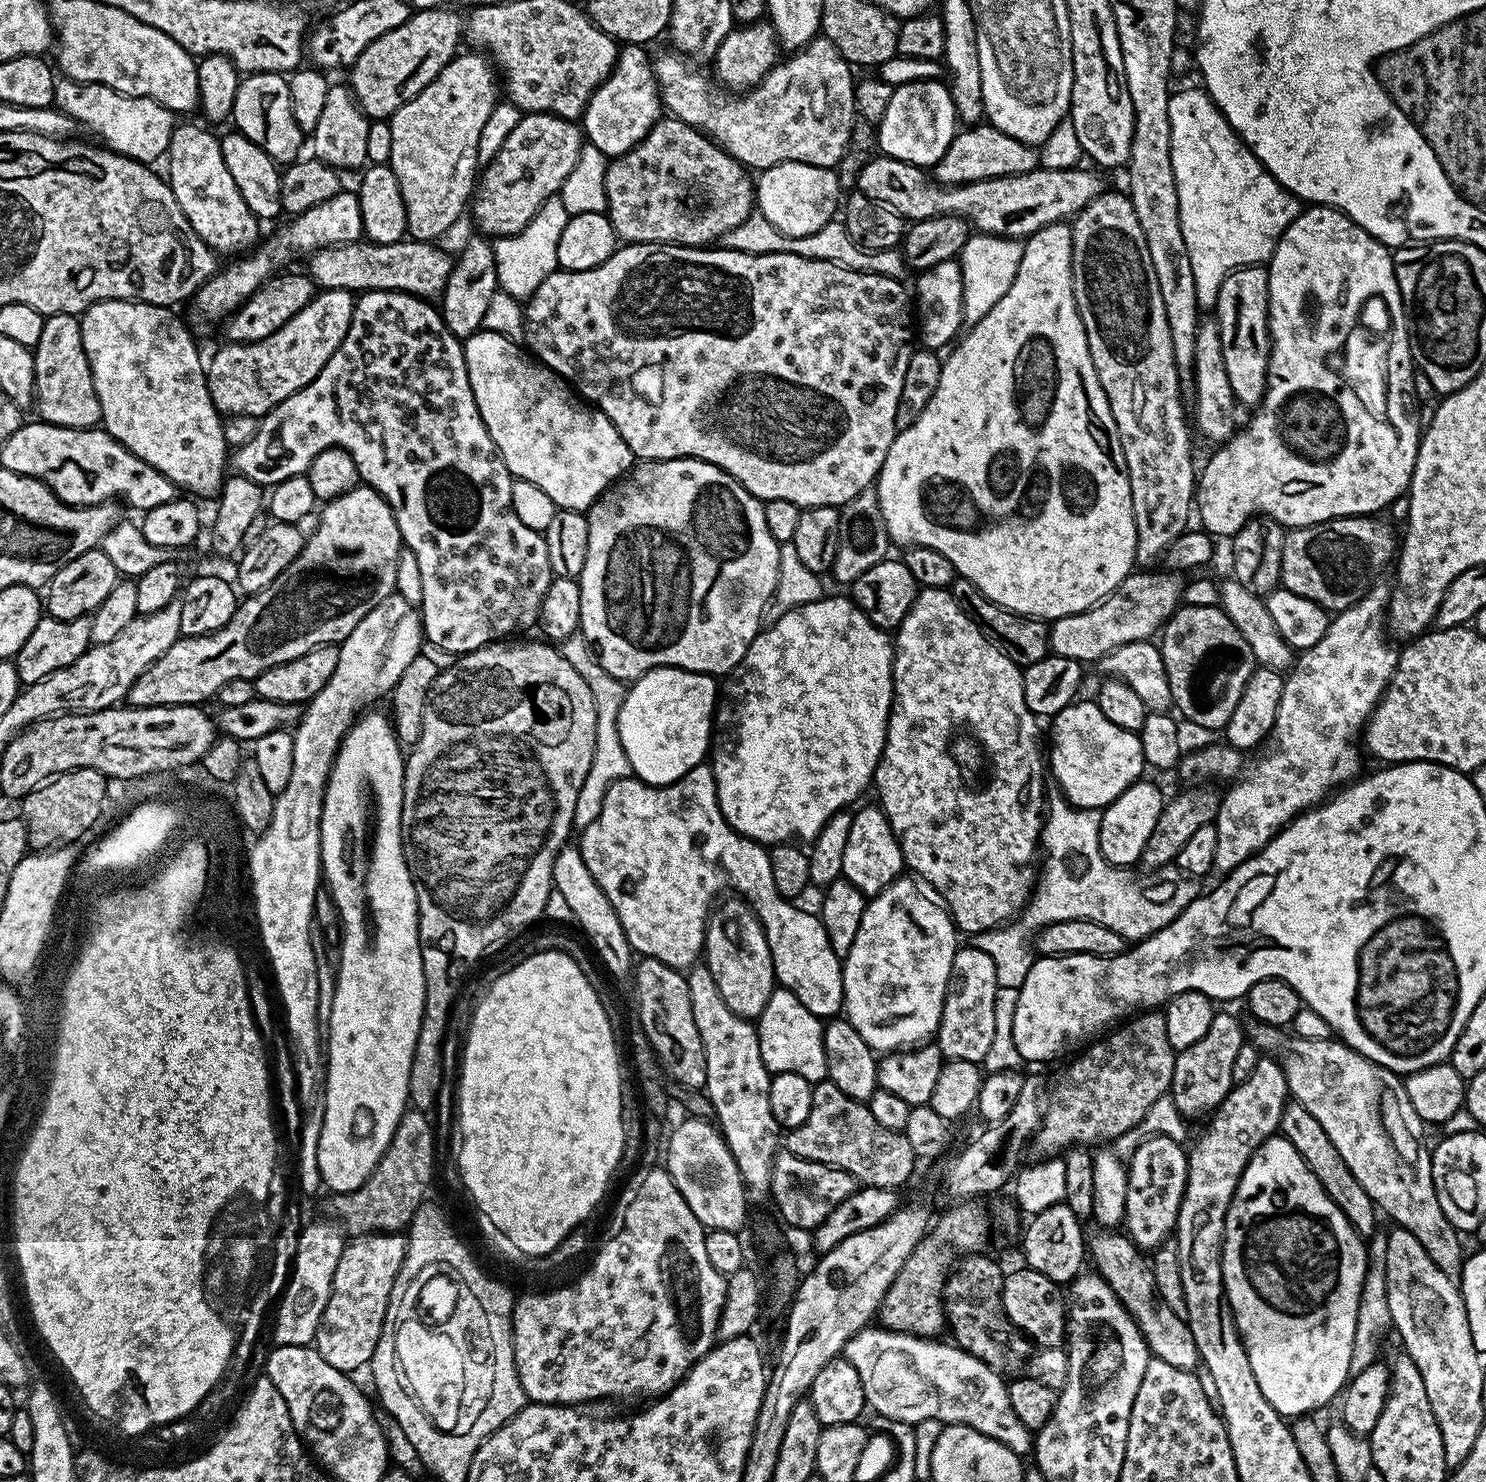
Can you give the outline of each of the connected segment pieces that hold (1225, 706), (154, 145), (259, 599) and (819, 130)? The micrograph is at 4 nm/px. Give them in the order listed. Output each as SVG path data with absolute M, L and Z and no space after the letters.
M1184 604L1177 608L1159 633L1158 647L1166 666L1166 678L1170 682L1175 711L1200 728L1222 730L1226 727L1230 722L1230 714L1234 714L1234 706L1238 706L1238 698L1242 698L1242 690L1246 690L1246 682L1250 682L1250 674L1256 671L1258 665L1249 643L1223 609L1215 604Z
M60 78L56 81L55 107L66 113L77 125L89 128L96 136L101 136L103 143L111 151L120 153L121 156L128 156L131 160L141 162L153 162L165 155L168 150L168 143L172 137L174 127L174 113L166 106L154 102L145 96L127 96L118 90L114 90L105 84L79 84L76 80Z
M357 486L346 494L327 501L323 505L324 513L320 516L320 525L313 530L304 541L304 548L266 586L261 592L245 595L237 603L234 618L222 626L222 630L214 630L214 634L205 636L181 636L144 671L130 686L126 697L127 703L134 708L153 708L154 706L170 706L171 704L203 705L217 695L226 682L235 680L255 681L266 670L278 666L282 662L290 662L294 658L302 658L310 650L321 644L339 645L374 606L378 606L387 596L396 592L398 578L398 562L402 551L402 541L396 516L391 506L373 488Z
M822 34L817 35L815 40L811 40L805 47L793 51L792 56L788 61L785 59L783 62L777 63L776 67L771 68L768 73L760 79L759 84L754 88L747 89L737 100L727 100L724 96L712 96L712 92L708 89L708 84L700 76L695 76L686 63L685 57L680 54L671 54L672 56L655 57L654 67L656 69L656 83L660 89L660 99L663 107L668 108L673 117L677 120L685 120L686 123L691 124L692 127L703 129L711 139L715 140L724 151L729 152L735 160L739 160L741 164L747 166L752 170L763 170L781 164L782 162L806 162L814 166L822 166L823 168L835 169L840 163L842 154L848 145L850 138L850 130L852 129L852 121L857 119L856 115L856 90L854 87L854 79L852 80L853 69L850 67L848 61L842 58L842 54L834 46L834 42L830 42Z

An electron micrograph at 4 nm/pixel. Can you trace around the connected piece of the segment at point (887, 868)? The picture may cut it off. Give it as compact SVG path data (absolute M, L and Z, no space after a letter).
M873 806L862 809L860 813L857 811L852 818L850 838L846 838L846 855L842 857L843 879L858 886L863 896L871 898L901 879L905 868L900 843L896 841L896 835L883 808Z

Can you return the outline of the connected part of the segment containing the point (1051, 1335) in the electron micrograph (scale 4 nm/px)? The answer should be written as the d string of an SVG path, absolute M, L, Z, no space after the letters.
M1020 1266L1017 1272L1009 1271L1004 1277L1002 1306L1013 1326L1024 1333L1033 1345L1059 1348L1065 1343L1068 1331L1066 1296L1061 1285L1046 1278L1046 1274L1038 1274L1038 1270L1027 1266Z

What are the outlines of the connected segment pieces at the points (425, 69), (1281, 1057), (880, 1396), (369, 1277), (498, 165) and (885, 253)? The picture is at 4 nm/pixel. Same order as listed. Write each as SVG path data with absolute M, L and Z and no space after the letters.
M449 7L427 8L415 11L410 19L398 26L397 29L390 30L389 33L375 39L358 56L348 72L350 75L349 87L356 99L360 101L360 108L363 109L365 116L373 121L388 120L401 106L413 100L457 55L458 49L456 48L460 40L462 42L465 28L463 15L460 16Z
M1249 1019L1247 1023L1247 1039L1260 1054L1279 1060L1286 1074L1291 1099L1318 1118L1322 1130L1326 1130L1330 1142L1334 1142L1338 1154L1342 1154L1342 1162L1346 1162L1346 1166L1350 1166L1350 1174L1362 1182L1362 1190L1370 1194L1377 1209L1383 1215L1385 1212L1393 1220L1393 1225L1410 1230L1410 1234L1422 1242L1422 1250L1430 1254L1434 1266L1438 1266L1442 1274L1459 1277L1466 1249L1460 1245L1461 1233L1449 1222L1446 1214L1442 1214L1442 1206L1434 1190L1430 1144L1424 1141L1426 1125L1422 1118L1418 1118L1418 1110L1410 1106L1410 1094L1406 1094L1403 1079L1397 1073L1370 1062L1370 1058L1358 1054L1339 1038L1310 1042L1310 1038L1289 1034L1283 1028L1263 1024L1260 1020Z
M869 1326L846 1343L842 1356L857 1370L865 1405L875 1415L913 1426L928 1420L936 1420L941 1425L970 1426L1002 1442L1018 1457L1029 1455L1034 1436L1010 1406L1003 1375L959 1345L940 1342L936 1338L890 1331L883 1326Z
M369 1234L345 1243L342 1258L338 1258L338 1270L334 1270L330 1302L326 1302L314 1341L316 1351L334 1366L334 1370L352 1374L355 1368L363 1369L372 1359L378 1338L390 1316L390 1290L401 1279L405 1251L406 1240L400 1234Z
M529 112L521 115L520 121L506 140L496 157L483 169L478 180L478 191L470 204L470 216L476 219L481 233L488 238L512 236L518 234L531 222L545 200L555 197L560 191L562 182L570 178L570 170L574 170L574 162L578 162L582 147L582 128L579 123L564 120L551 112Z
M753 214L742 222L742 226L734 226L722 238L723 247L739 252L749 252L750 254L770 254L771 252L785 252L786 254L798 254L802 258L814 258L815 260L825 260L846 266L850 270L859 272L873 272L883 276L903 277L906 272L904 257L896 248L887 248L881 252L870 252L867 248L859 248L850 238L848 231L844 229L843 223L839 219L833 218L829 224L822 226L814 234L806 234L802 238L794 238L782 234L766 218L759 214Z

